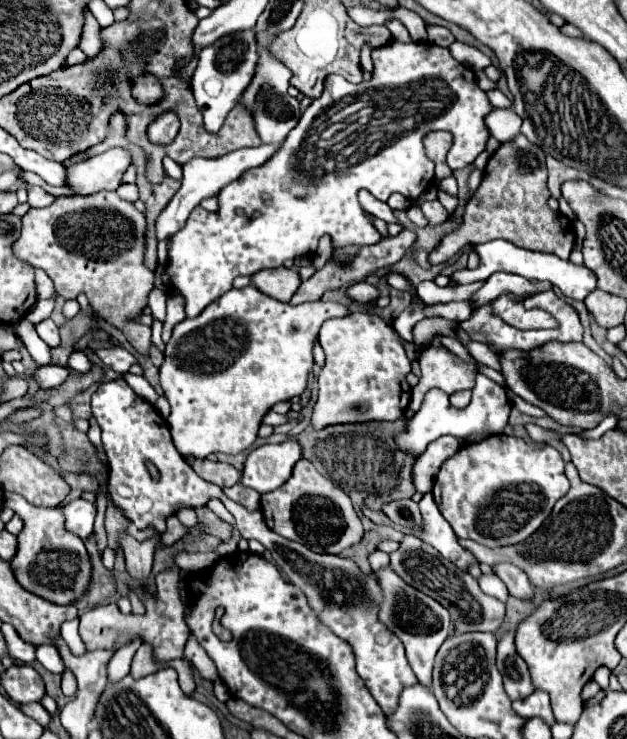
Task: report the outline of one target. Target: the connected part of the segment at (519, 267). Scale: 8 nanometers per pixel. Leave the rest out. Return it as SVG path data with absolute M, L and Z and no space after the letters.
M504 239L502 241L490 241L490 243L474 245L474 251L480 257L480 265L474 271L464 269L464 271L458 271L454 275L454 279L460 281L462 285L474 283L474 281L486 281L492 273L506 271L506 273L522 275L528 281L548 281L554 287L558 287L564 297L570 297L570 299L576 299L576 301L584 301L584 297L596 289L596 279L594 279L594 273L590 269L586 269L584 265L574 265L572 261L558 259L556 255L546 255L546 253L534 253L534 251L518 249L516 245L512 245L510 241L504 241Z

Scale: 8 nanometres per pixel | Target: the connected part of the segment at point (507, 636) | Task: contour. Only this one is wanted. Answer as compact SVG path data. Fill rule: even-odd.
M506 631L498 639L496 665L504 677L504 689L512 701L524 699L534 691L530 671L514 647L514 631Z

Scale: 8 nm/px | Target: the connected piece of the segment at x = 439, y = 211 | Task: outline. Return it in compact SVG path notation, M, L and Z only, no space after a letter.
M426 201L426 203L422 203L420 209L428 217L430 225L440 225L448 219L448 211L442 207L440 201Z

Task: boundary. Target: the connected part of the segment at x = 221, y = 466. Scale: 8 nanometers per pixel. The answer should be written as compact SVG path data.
M198 459L192 463L192 469L204 479L210 481L218 487L232 487L240 481L242 473L238 469L234 469L228 463L218 463L218 461L210 461L210 459Z

